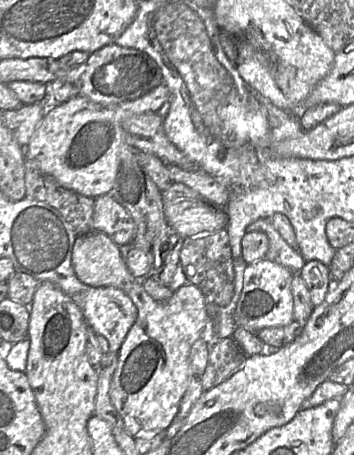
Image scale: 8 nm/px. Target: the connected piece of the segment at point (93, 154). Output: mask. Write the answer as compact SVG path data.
M164 84L135 100L112 106L102 106L86 97L75 95L46 112L25 146L24 155L34 160L44 173L53 177L61 186L93 199L110 191L120 165L126 158L136 158L158 189L163 191L173 183L167 164L159 157L129 145L122 122L133 115L157 113L169 101L170 91Z

